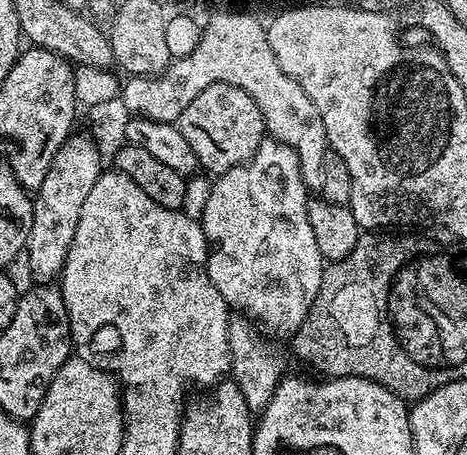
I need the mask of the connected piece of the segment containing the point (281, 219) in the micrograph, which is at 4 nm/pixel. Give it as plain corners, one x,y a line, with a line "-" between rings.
265,139
244,165
233,167
228,173
220,173
214,178
205,204
201,224
210,249
207,254
209,279
228,306
235,308
236,305
240,314
254,319
264,330
267,328
273,333
298,334
301,323
314,305
319,267
324,259
321,251
317,251
313,227
309,227
308,200
309,190
303,184
295,152
285,143

